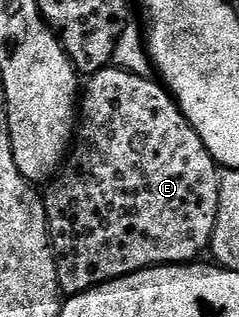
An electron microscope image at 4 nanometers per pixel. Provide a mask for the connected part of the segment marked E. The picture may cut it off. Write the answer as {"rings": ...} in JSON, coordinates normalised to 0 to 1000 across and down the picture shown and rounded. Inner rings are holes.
{"rings":[[[485,208],[427,215],[360,256],[339,290],[339,363],[322,379],[322,426],[305,442],[310,464],[293,470],[255,539],[209,571],[213,596],[180,618],[180,647],[197,678],[197,722],[213,732],[213,776],[230,785],[230,836],[247,915],[268,937],[293,940],[364,921],[377,909],[414,909],[460,883],[586,858],[611,845],[661,845],[669,833],[795,833],[828,823],[845,795],[862,798],[883,779],[891,719],[908,697],[912,580],[921,521],[900,514],[874,486],[858,448],[808,410],[715,293],[678,262],[611,240],[527,227]]]}

